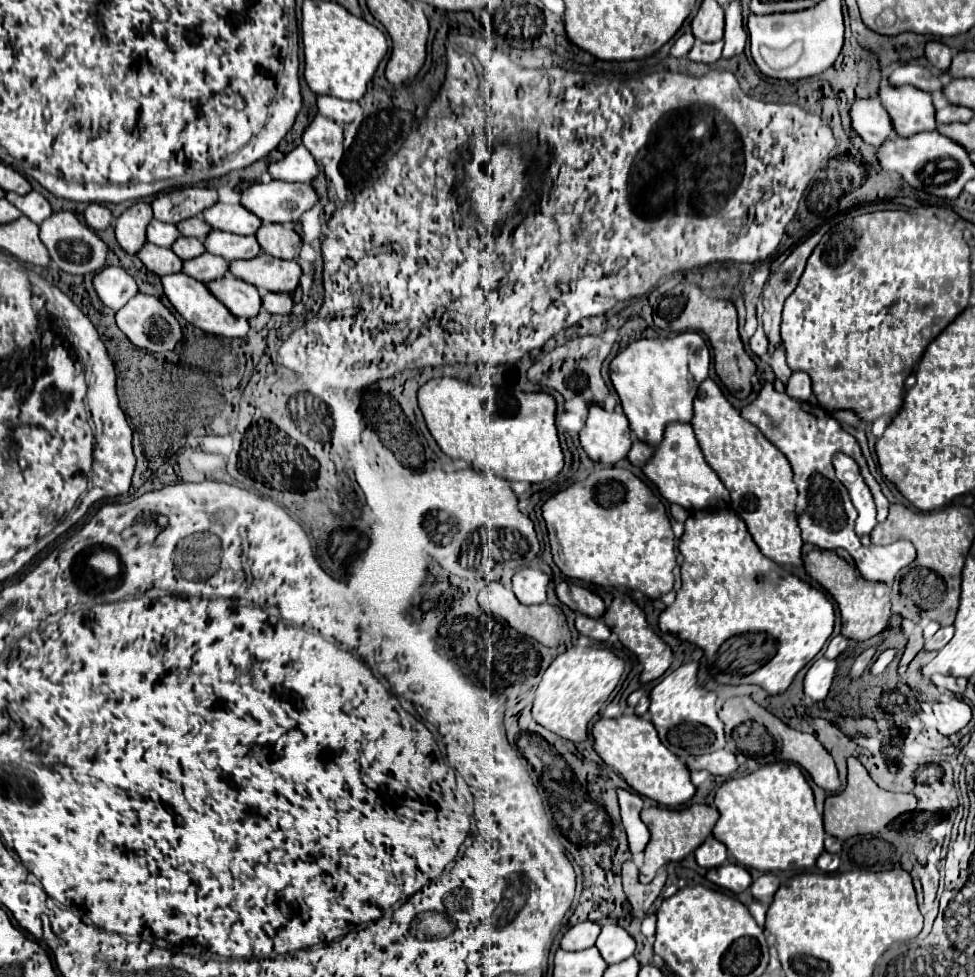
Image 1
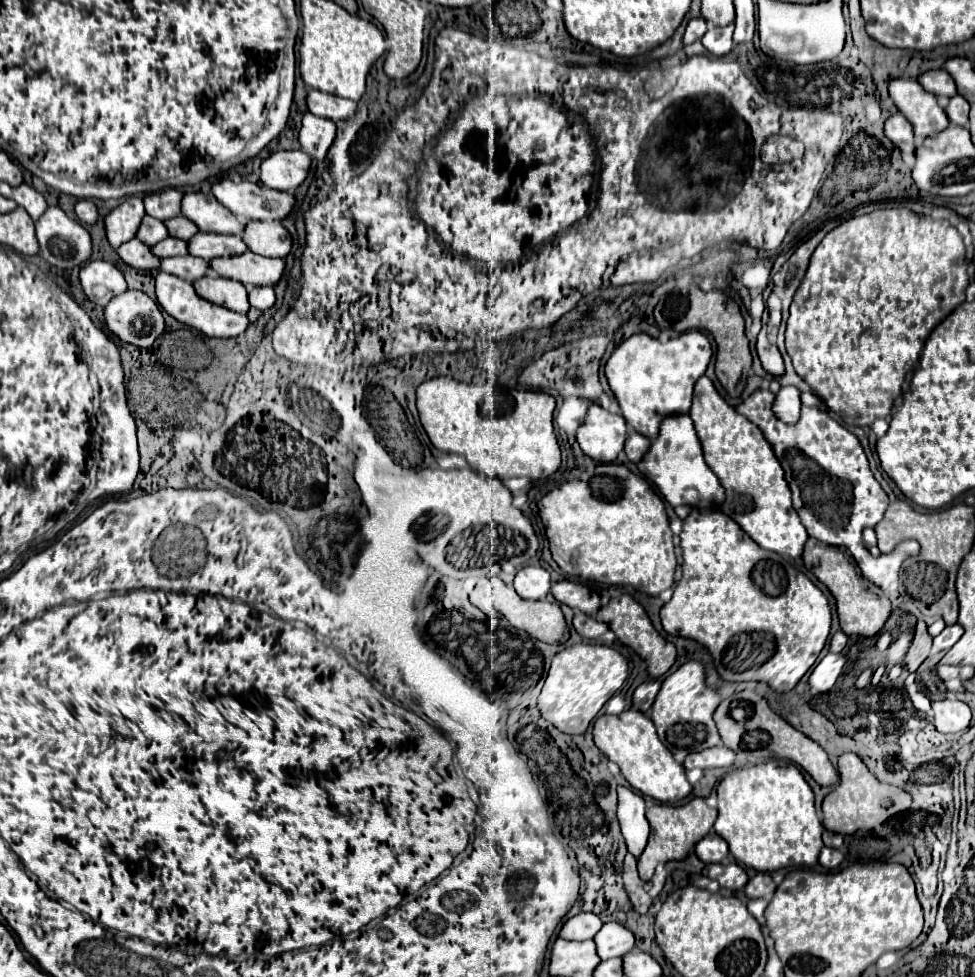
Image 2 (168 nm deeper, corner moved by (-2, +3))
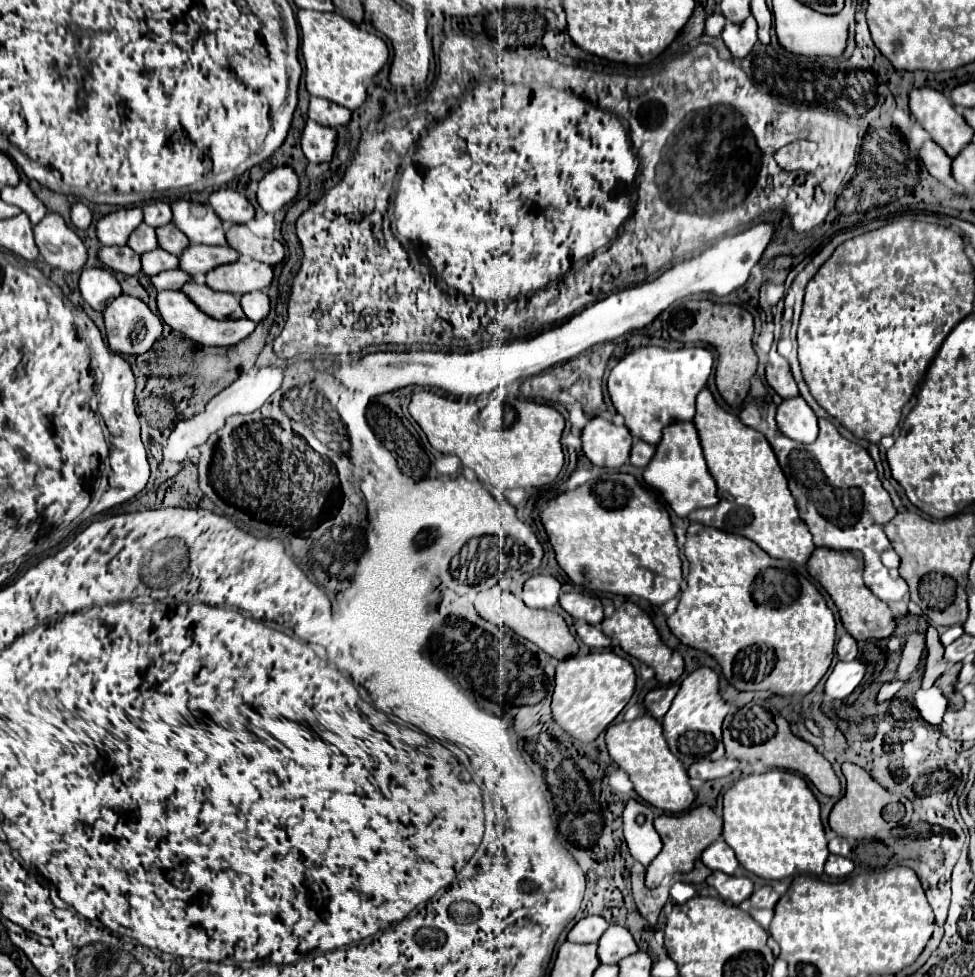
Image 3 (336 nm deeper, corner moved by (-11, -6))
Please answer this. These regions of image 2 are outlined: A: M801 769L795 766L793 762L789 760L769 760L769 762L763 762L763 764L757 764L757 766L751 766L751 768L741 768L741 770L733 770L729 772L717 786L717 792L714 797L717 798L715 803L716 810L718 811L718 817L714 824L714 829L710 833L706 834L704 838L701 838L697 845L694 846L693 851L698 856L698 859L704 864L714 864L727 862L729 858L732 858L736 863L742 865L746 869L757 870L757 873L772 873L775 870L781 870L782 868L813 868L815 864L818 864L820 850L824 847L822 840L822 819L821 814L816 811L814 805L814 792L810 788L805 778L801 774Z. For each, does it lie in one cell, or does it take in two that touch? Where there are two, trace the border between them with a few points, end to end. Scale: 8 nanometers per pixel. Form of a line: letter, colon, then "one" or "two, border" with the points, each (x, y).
A: two, border (713, 829), (726, 843), (731, 857)

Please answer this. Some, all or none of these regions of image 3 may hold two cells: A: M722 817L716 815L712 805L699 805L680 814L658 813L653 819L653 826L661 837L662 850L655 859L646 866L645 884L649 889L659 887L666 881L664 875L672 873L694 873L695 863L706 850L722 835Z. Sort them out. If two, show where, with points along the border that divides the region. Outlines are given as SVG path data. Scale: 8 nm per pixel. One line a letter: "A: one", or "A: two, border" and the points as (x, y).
A: one

